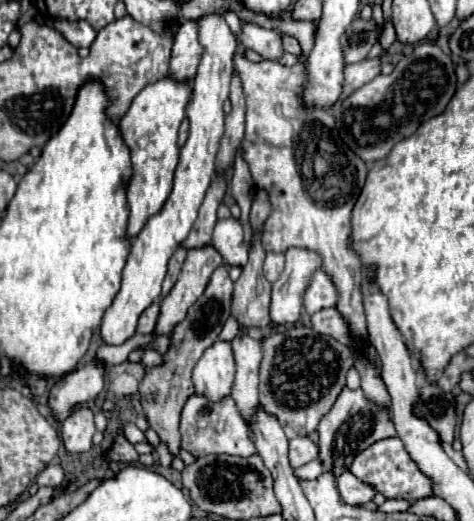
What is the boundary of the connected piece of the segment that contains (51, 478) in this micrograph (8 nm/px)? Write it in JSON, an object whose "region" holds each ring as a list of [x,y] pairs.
{"region":[[[48,464],[36,478],[38,486],[60,486],[64,480],[64,470],[60,464]]]}

